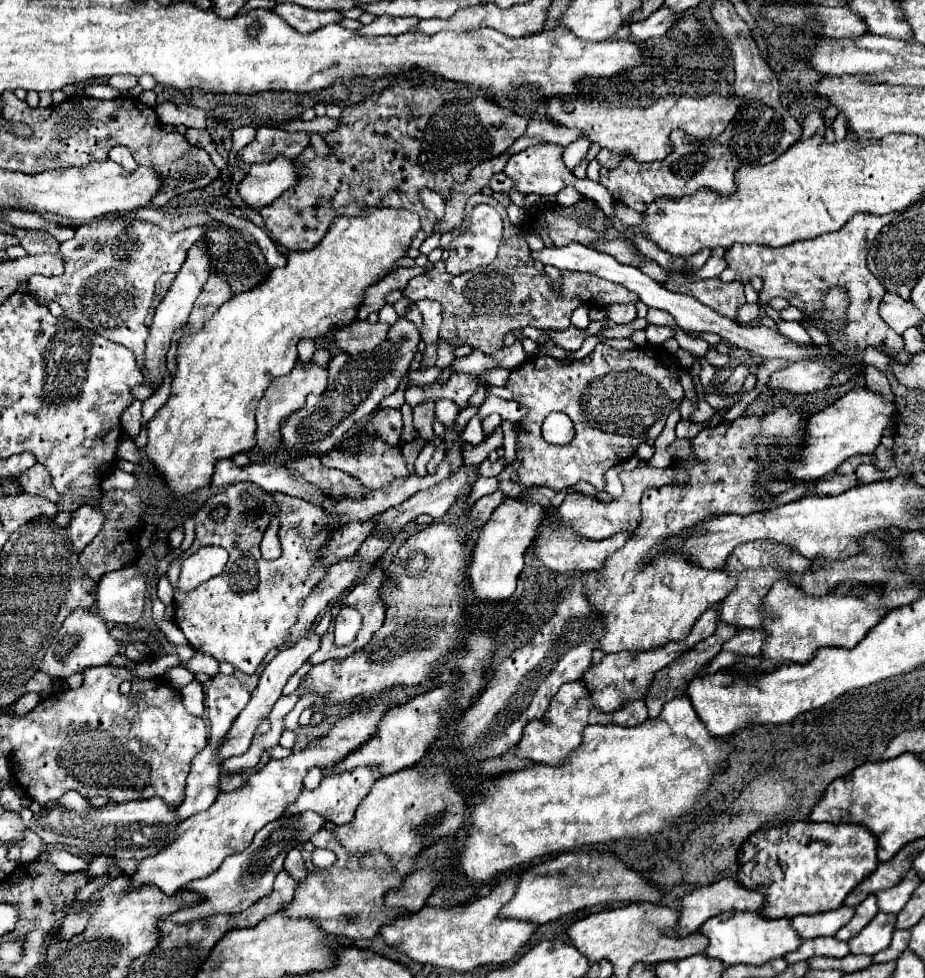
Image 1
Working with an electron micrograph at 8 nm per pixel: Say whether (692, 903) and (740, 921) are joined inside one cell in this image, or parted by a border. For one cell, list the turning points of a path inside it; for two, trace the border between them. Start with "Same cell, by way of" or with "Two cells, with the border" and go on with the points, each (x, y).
Two cells, with the border (698, 931), (698, 929), (709, 918), (713, 918), (713, 916), (717, 916), (717, 914), (722, 914), (730, 911), (760, 912)

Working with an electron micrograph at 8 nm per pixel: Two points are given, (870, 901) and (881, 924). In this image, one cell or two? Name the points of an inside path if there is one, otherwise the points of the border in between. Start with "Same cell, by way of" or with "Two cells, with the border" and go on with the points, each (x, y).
Two cells, with the border (848, 942), (869, 924), (878, 911)

